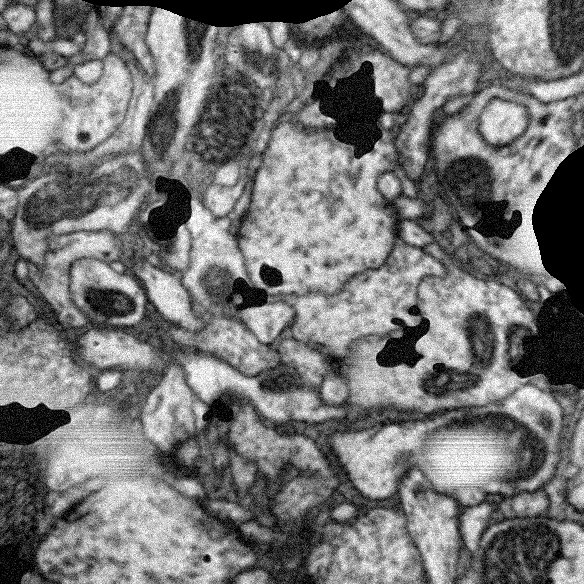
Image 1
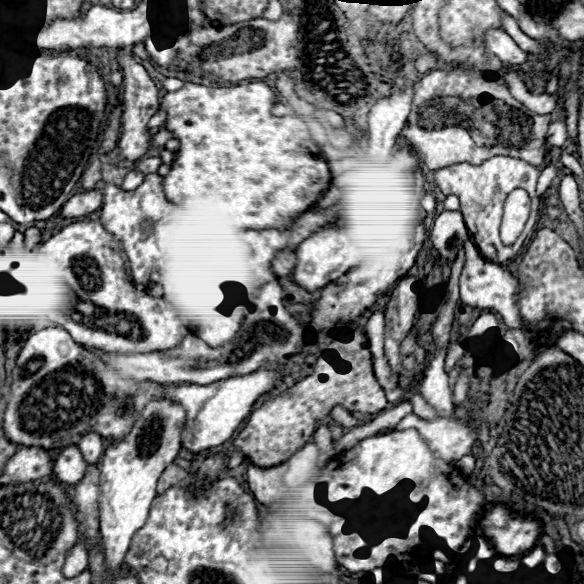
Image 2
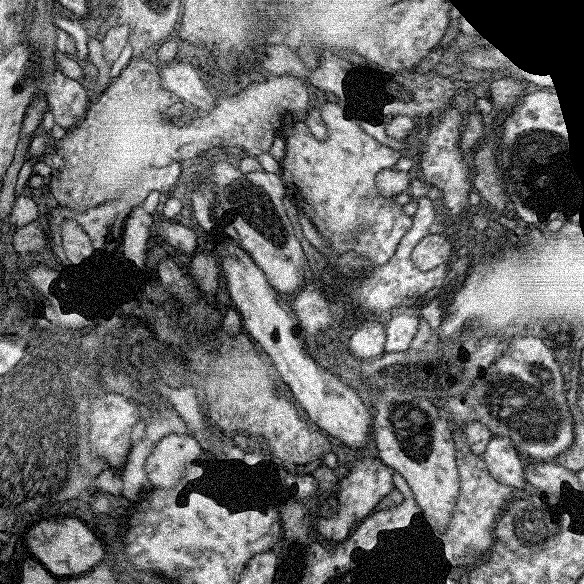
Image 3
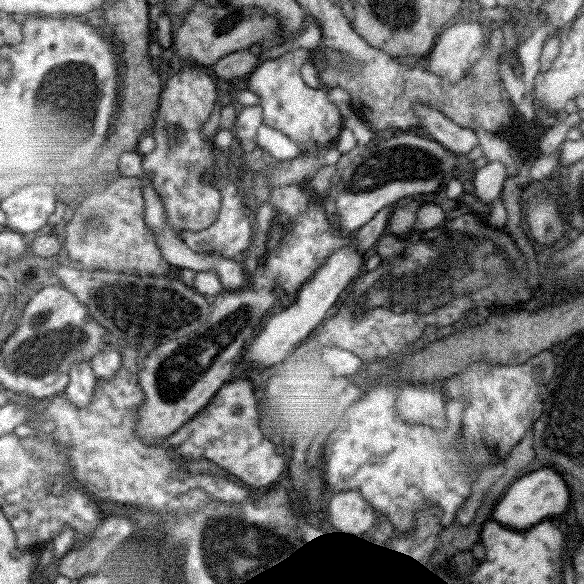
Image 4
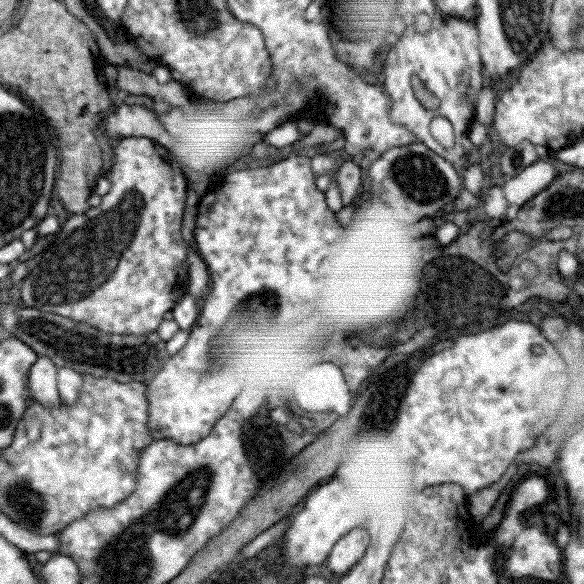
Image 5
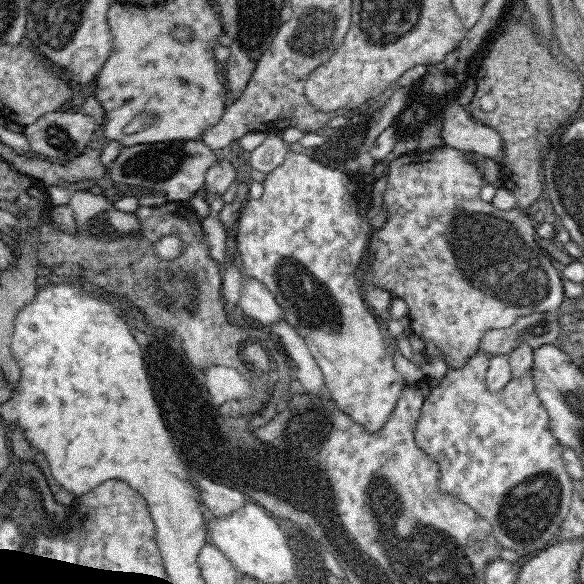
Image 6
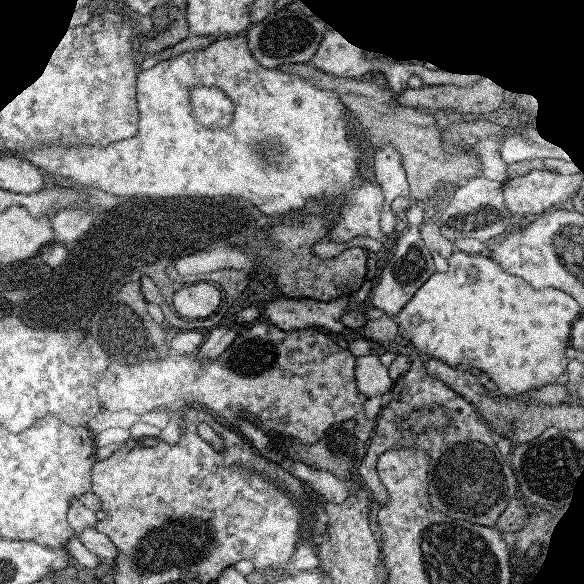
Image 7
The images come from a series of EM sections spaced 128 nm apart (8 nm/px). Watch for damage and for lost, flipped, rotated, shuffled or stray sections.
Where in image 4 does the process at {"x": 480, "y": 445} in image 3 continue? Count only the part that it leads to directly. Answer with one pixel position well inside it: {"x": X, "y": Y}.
{"x": 105, "y": 364}

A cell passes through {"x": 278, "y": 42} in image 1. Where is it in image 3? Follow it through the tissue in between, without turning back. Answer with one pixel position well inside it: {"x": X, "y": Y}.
{"x": 296, "y": 36}

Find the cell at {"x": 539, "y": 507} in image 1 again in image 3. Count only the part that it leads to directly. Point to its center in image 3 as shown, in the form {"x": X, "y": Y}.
{"x": 547, "y": 478}

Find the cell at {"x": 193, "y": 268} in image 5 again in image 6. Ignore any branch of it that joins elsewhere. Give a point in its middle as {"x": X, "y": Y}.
{"x": 378, "y": 298}

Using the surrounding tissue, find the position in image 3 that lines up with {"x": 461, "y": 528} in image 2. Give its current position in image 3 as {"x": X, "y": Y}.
{"x": 121, "y": 557}

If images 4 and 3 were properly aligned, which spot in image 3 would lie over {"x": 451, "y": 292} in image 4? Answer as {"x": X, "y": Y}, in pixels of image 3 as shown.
{"x": 167, "y": 327}

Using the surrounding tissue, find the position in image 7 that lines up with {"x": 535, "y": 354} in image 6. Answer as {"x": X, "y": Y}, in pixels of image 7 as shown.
{"x": 69, "y": 545}

